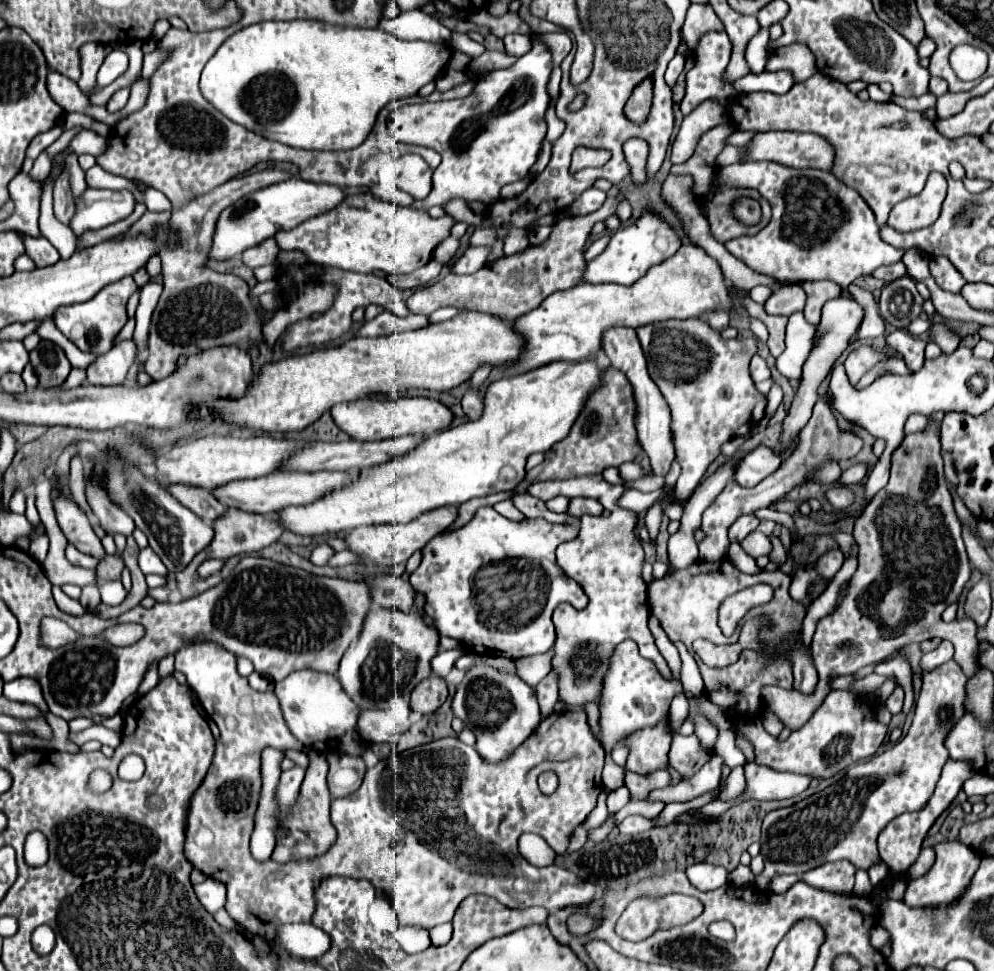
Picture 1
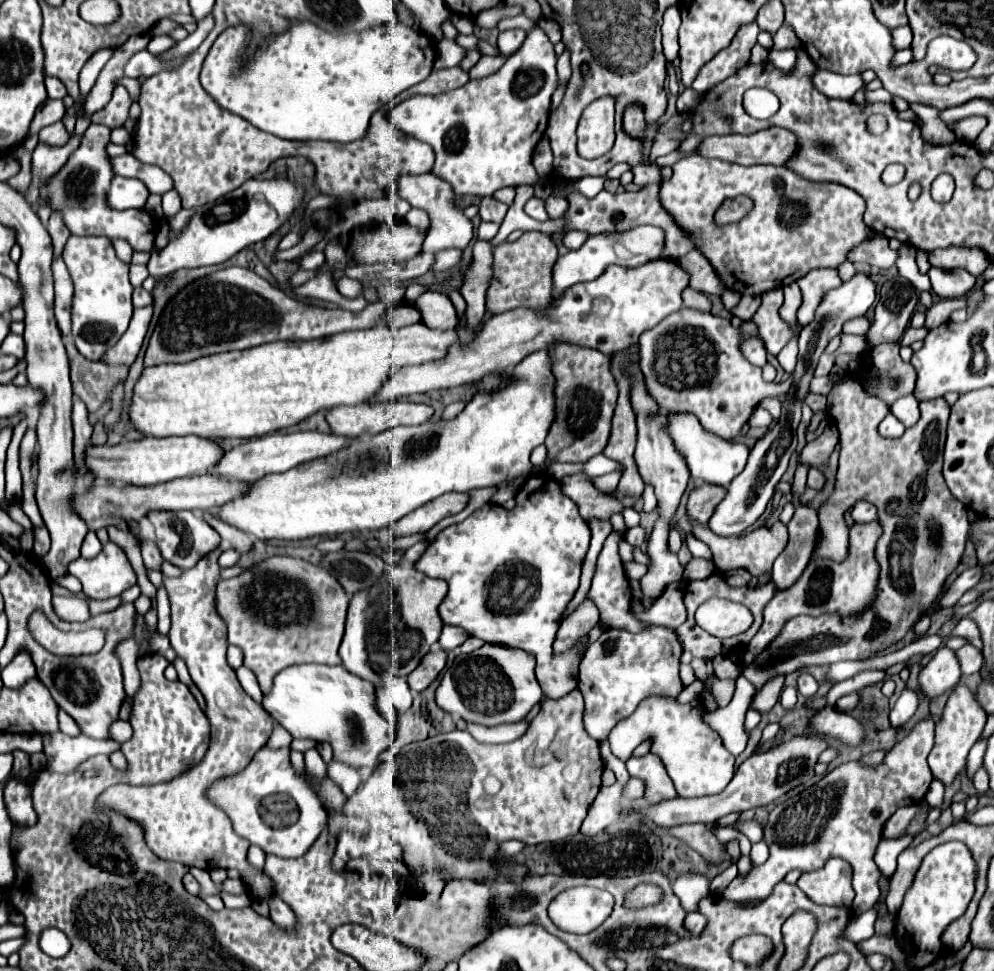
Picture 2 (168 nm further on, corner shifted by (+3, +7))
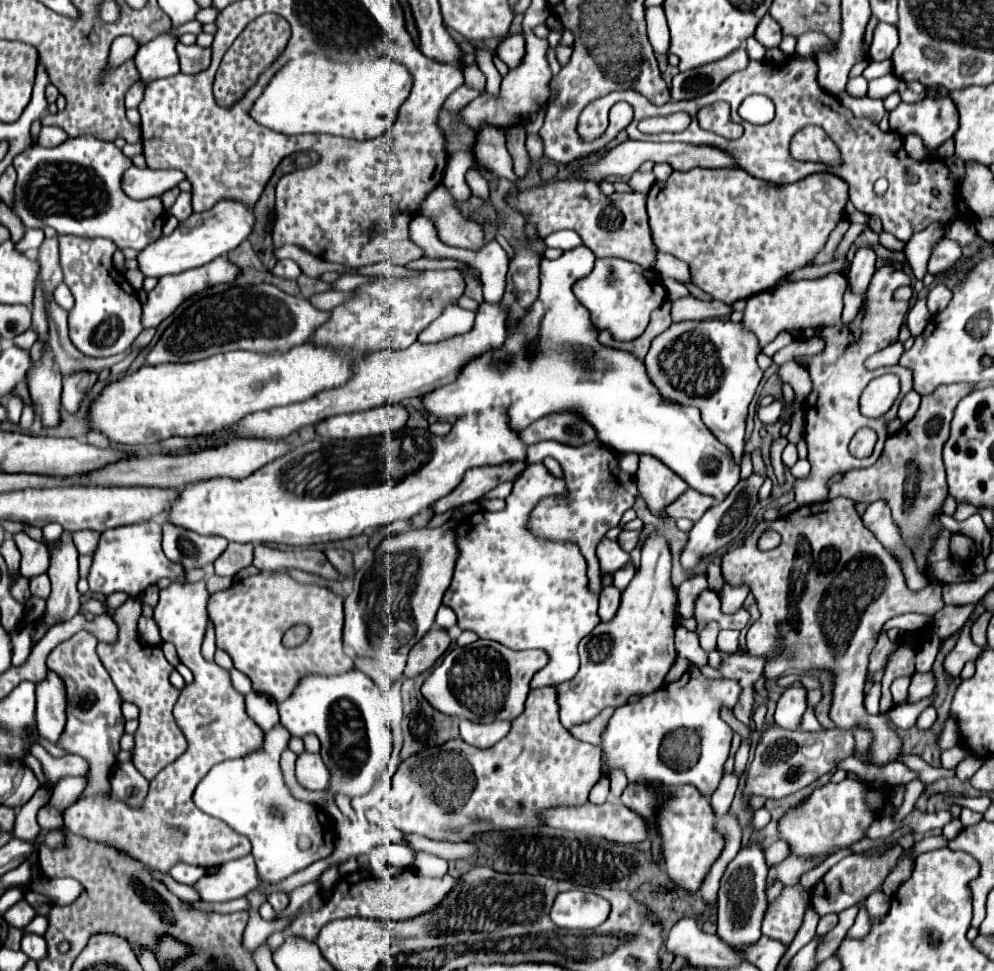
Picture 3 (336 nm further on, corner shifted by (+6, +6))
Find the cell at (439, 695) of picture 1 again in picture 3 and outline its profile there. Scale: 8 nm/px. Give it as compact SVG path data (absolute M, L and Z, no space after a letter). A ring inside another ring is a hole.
M433 628L421 640L421 646L415 646L409 652L409 660L407 660L407 666L405 666L405 676L415 678L421 672L429 670L439 660L439 656L445 654L445 650L449 648L449 642L451 642L451 638L449 638L449 634L445 630Z

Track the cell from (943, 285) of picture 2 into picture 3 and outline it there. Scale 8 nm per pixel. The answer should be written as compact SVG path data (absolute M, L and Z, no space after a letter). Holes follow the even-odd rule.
M943 238L933 248L933 254L929 258L929 274L937 276L937 274L951 270L957 264L959 258L961 258L961 248L957 248L957 242Z

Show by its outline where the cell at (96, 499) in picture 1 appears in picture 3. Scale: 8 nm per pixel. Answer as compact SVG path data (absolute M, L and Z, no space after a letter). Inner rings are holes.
M77 372L69 378L63 380L63 396L61 396L61 404L67 412L77 414L87 392L93 388L93 384L97 382L97 374L89 374L89 372Z

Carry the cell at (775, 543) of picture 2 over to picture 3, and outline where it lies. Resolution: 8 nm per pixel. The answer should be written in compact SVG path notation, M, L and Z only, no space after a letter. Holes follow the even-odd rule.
M835 498L831 502L817 502L817 504L799 508L797 512L777 518L773 522L761 520L757 528L745 536L739 548L729 550L721 558L721 572L723 572L725 582L729 584L745 582L751 588L755 602L761 610L761 618L755 624L751 624L747 630L747 654L769 658L765 666L765 680L775 680L789 668L797 668L797 670L829 668L833 670L835 690L833 690L833 706L829 714L831 720L841 730L849 730L855 724L871 730L873 732L873 744L871 744L873 764L893 762L901 754L901 740L889 728L883 716L871 716L865 712L865 706L863 706L863 684L867 678L867 658L887 620L899 614L907 614L907 612L919 612L919 614L933 616L937 610L941 610L945 606L941 598L941 590L913 592L905 584L905 576L899 568L899 562L883 548L877 536L863 526L855 510L855 504L849 502L847 498ZM767 528L771 530L775 528L781 534L781 544L773 550L761 550L757 546L761 534ZM777 620L783 622L785 640L789 646L789 652L781 656L775 656L775 638L777 638L775 622Z

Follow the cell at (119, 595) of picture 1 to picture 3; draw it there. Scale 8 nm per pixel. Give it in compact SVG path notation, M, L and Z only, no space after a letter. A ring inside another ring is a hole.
M149 520L103 532L87 580L93 592L101 592L105 596L113 592L127 592L129 596L139 596L147 586L155 584L159 578L181 582L181 574L181 566L169 562L161 550L161 526L157 524L157 520Z

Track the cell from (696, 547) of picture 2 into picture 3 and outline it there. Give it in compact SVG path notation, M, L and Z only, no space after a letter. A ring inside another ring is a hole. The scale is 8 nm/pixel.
M707 562L707 580L709 580L709 588L711 588L711 590L715 590L715 592L721 590L721 586L725 584L725 580L723 580L723 576L721 576L719 564Z

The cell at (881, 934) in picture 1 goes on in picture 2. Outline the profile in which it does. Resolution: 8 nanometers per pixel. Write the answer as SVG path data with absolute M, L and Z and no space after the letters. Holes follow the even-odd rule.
M882 893L882 897L878 899L878 903L872 909L868 909L866 913L860 913L860 915L852 917L848 929L844 931L844 939L852 941L852 943L860 943L860 941L872 937L874 935L874 921L878 917L878 905L880 903L884 903L884 893Z

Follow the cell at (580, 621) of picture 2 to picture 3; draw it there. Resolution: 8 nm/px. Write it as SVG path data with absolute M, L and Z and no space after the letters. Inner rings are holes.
M595 440L591 444L573 448L559 442L537 442L527 448L528 464L541 464L545 458L555 458L565 474L567 494L561 498L545 498L531 514L531 530L547 540L573 540L579 544L581 554L587 560L587 576L589 576L589 592L599 594L601 574L597 560L597 544L603 540L605 532L619 524L625 510L629 510L637 498L637 488L633 476L623 474L617 468L619 454L609 450L603 442Z

